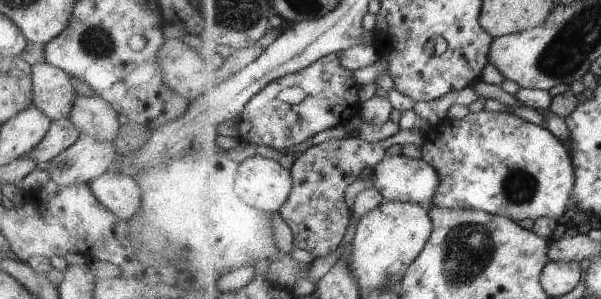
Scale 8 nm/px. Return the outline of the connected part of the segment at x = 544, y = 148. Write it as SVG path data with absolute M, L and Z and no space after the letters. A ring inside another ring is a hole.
M483 109L481 112L477 112L477 114L469 113L461 120L450 121L444 119L442 122L439 122L438 125L431 125L429 131L426 132L424 136L425 142L422 146L422 159L428 164L431 164L431 166L437 170L437 174L441 176L436 197L433 198L433 205L435 207L485 211L493 215L502 215L509 219L513 219L514 222L519 224L531 224L537 220L537 218L542 217L555 218L559 221L563 221L564 217L570 213L569 198L571 198L571 194L573 194L573 186L575 186L576 182L575 166L573 166L572 155L568 151L568 148L565 147L565 144L547 128L541 128L541 126L523 120L523 118L517 118L513 113L489 112L489 110Z

